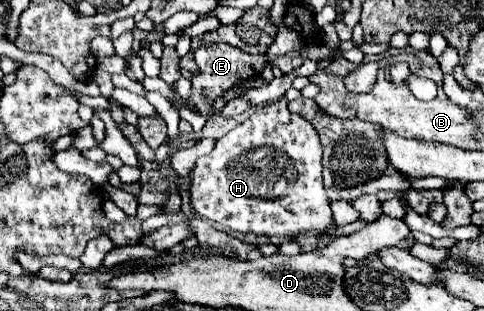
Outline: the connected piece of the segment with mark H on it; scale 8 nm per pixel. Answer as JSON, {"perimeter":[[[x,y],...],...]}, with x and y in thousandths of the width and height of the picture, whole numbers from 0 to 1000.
{"perimeter":[[[585,305],[568,331],[531,344],[527,363],[457,441],[432,498],[407,511],[395,582],[395,659],[411,698],[440,704],[481,743],[572,762],[601,762],[638,736],[671,743],[688,723],[680,640],[663,576],[667,473],[659,434],[634,383],[601,363],[593,331],[593,312]]]}

